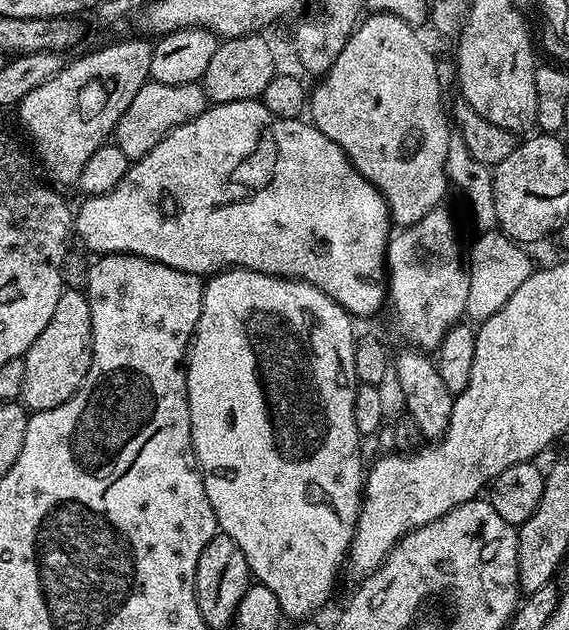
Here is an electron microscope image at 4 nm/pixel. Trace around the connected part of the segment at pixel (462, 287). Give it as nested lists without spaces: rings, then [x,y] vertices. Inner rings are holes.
[[[439,207],[432,210],[420,223],[407,226],[391,236],[390,244],[386,246],[386,268],[388,270],[388,301],[389,304],[394,304],[394,309],[398,315],[398,325],[402,328],[403,335],[410,340],[407,342],[409,342],[411,346],[417,347],[423,351],[437,350],[438,344],[444,339],[444,335],[448,335],[450,328],[463,320],[466,312],[465,303],[468,301],[469,291],[468,265],[464,260],[464,253],[462,257],[462,245],[458,242],[458,225],[454,222],[453,215],[446,210],[446,207]]]

